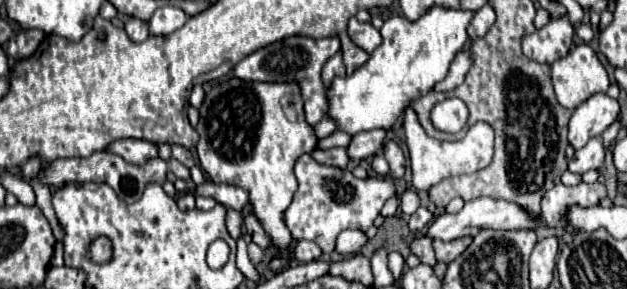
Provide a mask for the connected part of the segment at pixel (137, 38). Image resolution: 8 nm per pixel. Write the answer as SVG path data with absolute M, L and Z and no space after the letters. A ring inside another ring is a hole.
M130 18L130 20L126 22L124 30L126 30L126 34L128 34L128 38L130 38L132 42L144 42L144 40L150 36L148 24L146 24L144 20L138 20L138 18Z

